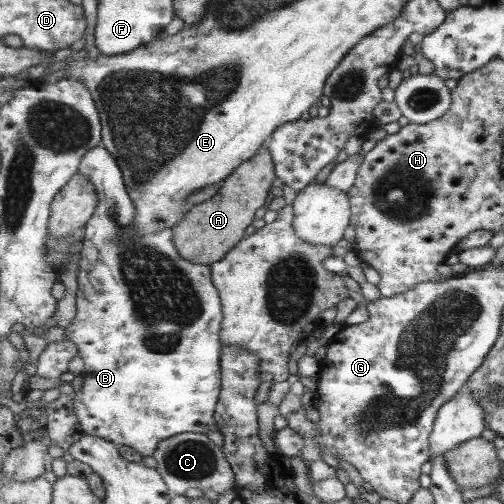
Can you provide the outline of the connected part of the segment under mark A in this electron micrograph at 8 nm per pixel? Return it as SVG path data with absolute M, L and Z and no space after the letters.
M263 144L261 150L253 159L243 163L237 170L229 176L221 186L221 190L212 196L210 200L202 202L201 205L195 205L186 214L185 220L175 227L175 246L177 246L179 256L183 260L189 260L191 264L207 264L209 266L224 260L229 252L233 251L247 236L247 228L253 224L255 214L259 208L267 207L271 199L271 188L273 188L273 180L275 180L275 164L273 164L273 156L269 145Z

